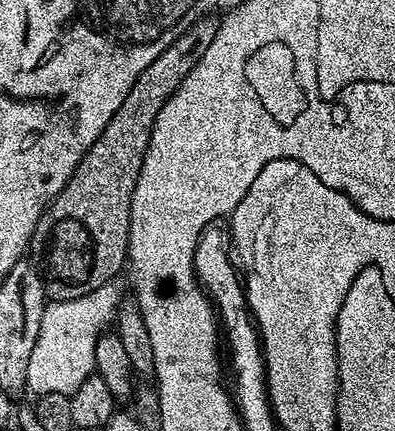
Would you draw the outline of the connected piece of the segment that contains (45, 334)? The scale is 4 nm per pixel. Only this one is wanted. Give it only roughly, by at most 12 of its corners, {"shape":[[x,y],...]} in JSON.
{"shape":[[110,283],[50,300],[27,363],[28,392],[72,395],[94,376],[114,324]]}

